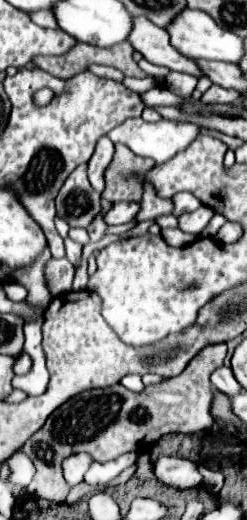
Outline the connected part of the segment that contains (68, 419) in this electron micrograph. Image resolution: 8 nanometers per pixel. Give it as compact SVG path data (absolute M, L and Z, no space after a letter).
M225 344L207 346L187 364L179 376L163 380L161 384L145 386L145 390L139 394L123 388L121 384L115 384L105 390L83 392L65 402L59 410L53 412L53 416L47 418L45 432L43 428L37 430L21 446L21 452L27 454L37 468L37 496L61 502L61 460L71 454L87 452L97 460L111 460L125 452L147 452L145 448L171 432L193 434L209 428L213 424L209 414L213 400L209 376L215 366L223 364L225 354Z

